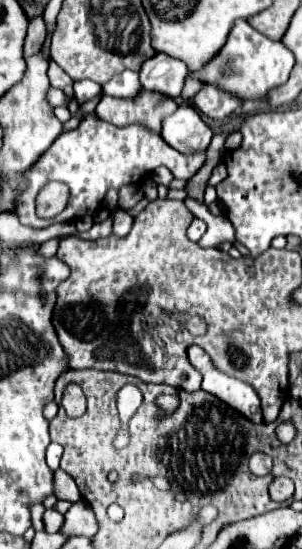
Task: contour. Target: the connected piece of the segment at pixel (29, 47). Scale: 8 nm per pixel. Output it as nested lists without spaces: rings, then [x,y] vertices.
[[[33,17],[29,21],[29,31],[27,31],[27,39],[25,39],[25,57],[37,53],[43,45],[43,37],[45,37],[45,21],[43,17]]]

